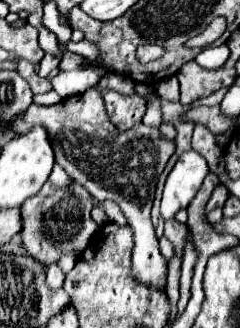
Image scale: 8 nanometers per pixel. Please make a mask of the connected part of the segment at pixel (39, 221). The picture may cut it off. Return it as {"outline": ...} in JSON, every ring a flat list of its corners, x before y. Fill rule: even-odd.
{"outline":[[45,182,45,186,21,206,23,248,43,266,57,262,57,256,61,252,83,252,97,232,97,224,91,218,93,202,95,200,91,198,91,194,87,194,87,190,83,190,83,186,79,186,77,182,67,188,55,188,51,182],[65,192,73,196,65,196]]}

